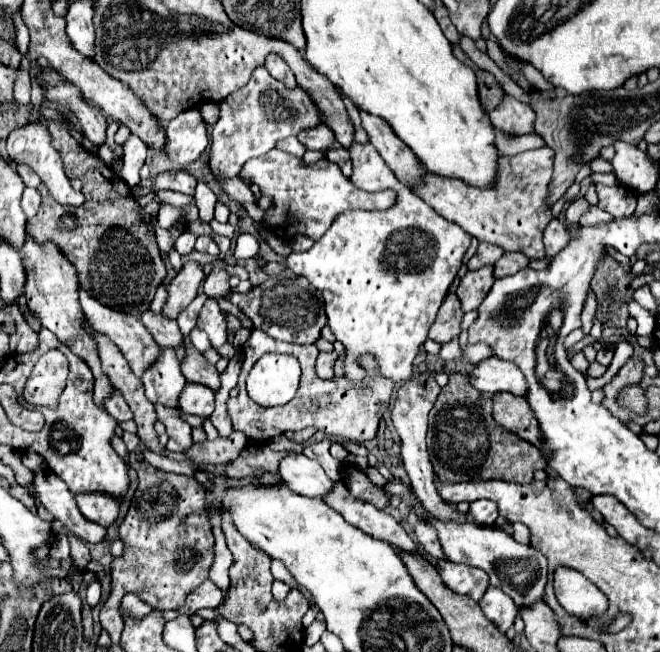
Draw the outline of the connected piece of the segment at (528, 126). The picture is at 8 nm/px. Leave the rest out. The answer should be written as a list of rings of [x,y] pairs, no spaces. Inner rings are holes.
[[[506,94],[506,98],[502,98],[502,106],[498,106],[498,110],[492,110],[490,114],[490,122],[504,130],[506,134],[528,134],[534,130],[534,112],[528,104],[512,98]]]

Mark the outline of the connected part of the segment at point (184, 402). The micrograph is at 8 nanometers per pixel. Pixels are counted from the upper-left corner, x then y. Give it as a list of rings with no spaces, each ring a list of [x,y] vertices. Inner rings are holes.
[[[186,384],[186,390],[178,396],[178,408],[186,414],[196,414],[208,418],[214,412],[214,390],[206,390],[206,386]]]

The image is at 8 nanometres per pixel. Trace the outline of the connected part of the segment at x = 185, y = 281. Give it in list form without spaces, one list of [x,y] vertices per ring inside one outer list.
[[[198,262],[184,264],[178,276],[168,284],[168,302],[162,312],[168,318],[176,318],[178,312],[184,310],[196,298],[202,280],[204,280],[204,272]]]

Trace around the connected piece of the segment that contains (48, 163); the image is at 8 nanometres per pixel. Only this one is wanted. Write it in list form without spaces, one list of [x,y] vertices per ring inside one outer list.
[[[40,122],[18,126],[10,132],[6,146],[8,146],[8,154],[14,162],[24,162],[36,170],[36,174],[42,178],[42,182],[46,184],[46,188],[50,190],[50,194],[54,196],[56,202],[62,202],[66,206],[80,206],[84,202],[84,194],[76,192],[70,186],[70,180],[62,168],[62,158],[60,158],[58,150],[54,150],[54,146],[50,146],[50,134],[46,134],[46,126],[42,126]]]

